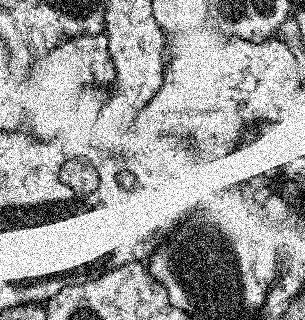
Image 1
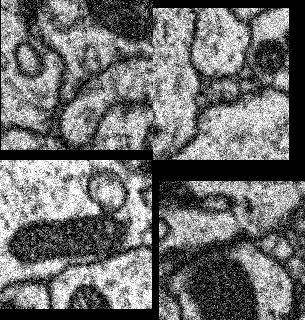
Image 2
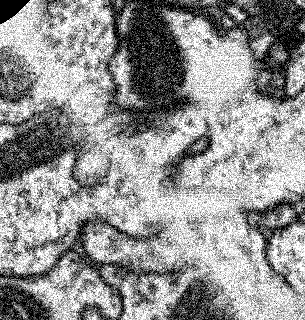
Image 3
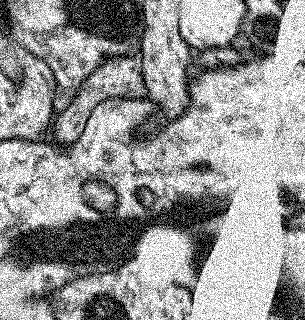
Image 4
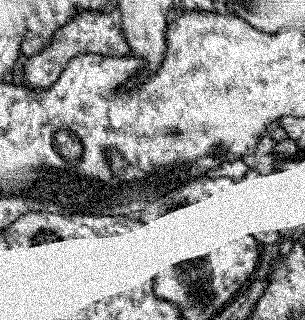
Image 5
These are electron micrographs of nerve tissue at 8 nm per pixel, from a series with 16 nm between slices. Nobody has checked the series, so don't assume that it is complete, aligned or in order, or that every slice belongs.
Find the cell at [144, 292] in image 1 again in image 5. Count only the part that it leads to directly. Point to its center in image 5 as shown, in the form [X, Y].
[107, 319]

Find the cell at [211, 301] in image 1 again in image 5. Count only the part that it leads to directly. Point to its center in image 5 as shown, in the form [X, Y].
[207, 267]

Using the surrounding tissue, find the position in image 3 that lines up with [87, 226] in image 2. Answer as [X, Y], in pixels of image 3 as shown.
[54, 148]

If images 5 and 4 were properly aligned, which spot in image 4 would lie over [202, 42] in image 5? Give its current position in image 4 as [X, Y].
[238, 96]

